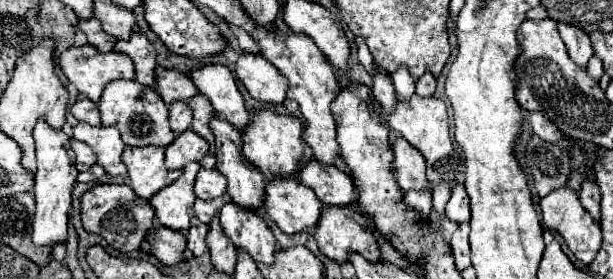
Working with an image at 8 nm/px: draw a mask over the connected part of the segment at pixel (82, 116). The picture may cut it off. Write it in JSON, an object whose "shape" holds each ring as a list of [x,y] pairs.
{"shape":[[[80,98],[72,108],[70,108],[70,112],[72,112],[72,116],[78,120],[78,122],[86,122],[86,124],[90,124],[90,126],[100,126],[102,122],[100,122],[100,110],[98,110],[98,106],[92,102],[92,100],[88,100],[88,98]]]}

